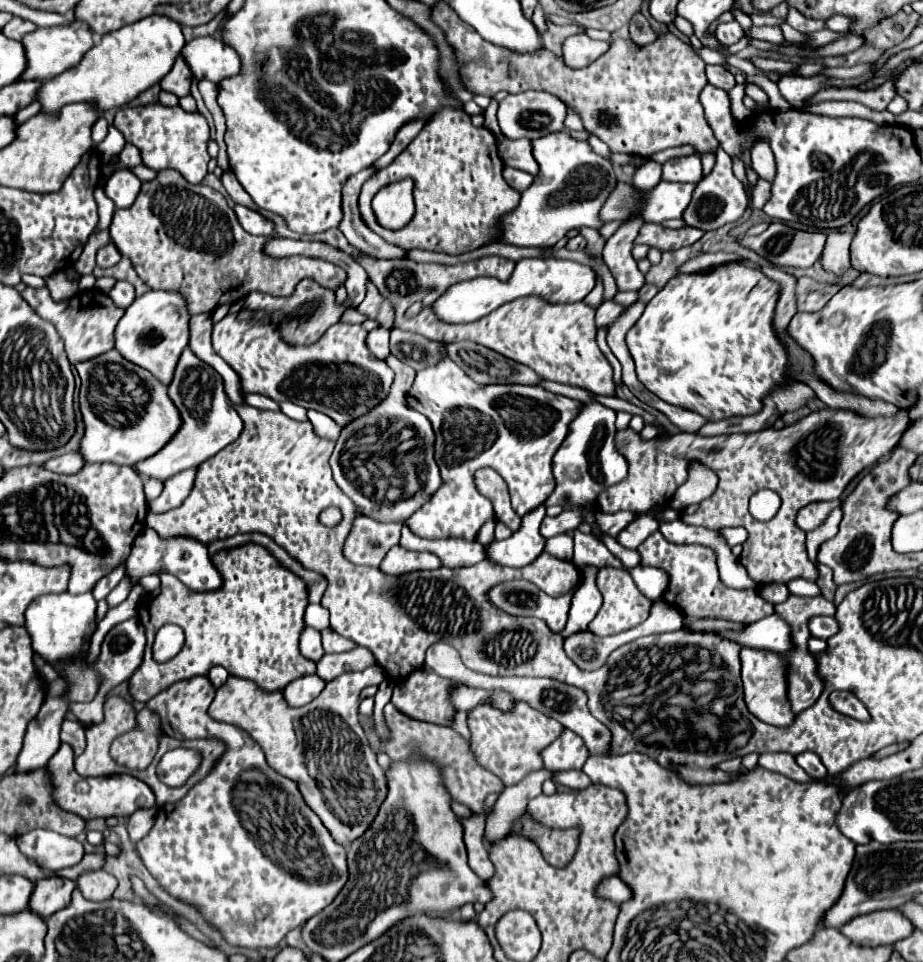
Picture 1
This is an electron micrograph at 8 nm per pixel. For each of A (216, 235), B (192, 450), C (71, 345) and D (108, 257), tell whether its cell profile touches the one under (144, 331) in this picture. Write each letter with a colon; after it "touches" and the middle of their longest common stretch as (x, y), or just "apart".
A: touches (177, 293)
B: touches (176, 365)
C: touches (115, 328)
D: apart

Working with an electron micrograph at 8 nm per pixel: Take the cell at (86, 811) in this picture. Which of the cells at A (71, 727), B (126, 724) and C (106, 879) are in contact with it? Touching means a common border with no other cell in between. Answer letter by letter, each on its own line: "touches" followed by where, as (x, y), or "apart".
A: touches (70, 746)
B: touches (95, 776)
C: apart

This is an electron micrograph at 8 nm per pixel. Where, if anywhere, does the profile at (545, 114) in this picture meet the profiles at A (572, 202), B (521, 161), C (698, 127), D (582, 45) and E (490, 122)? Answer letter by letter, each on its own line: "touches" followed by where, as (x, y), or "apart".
A: touches (547, 134)
B: touches (517, 138)
C: touches (541, 90)
D: apart
E: touches (497, 120)

